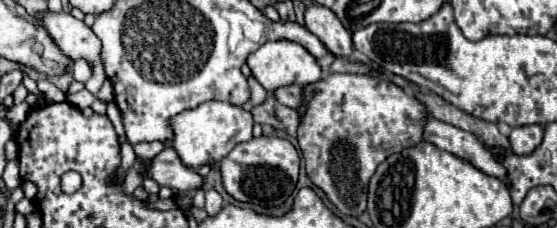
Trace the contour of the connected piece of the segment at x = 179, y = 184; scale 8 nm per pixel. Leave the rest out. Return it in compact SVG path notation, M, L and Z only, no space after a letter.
M163 149L159 155L155 155L143 171L143 177L157 181L159 187L171 187L177 191L199 189L203 183L197 171L187 171L187 167L179 163L179 157L171 149Z

